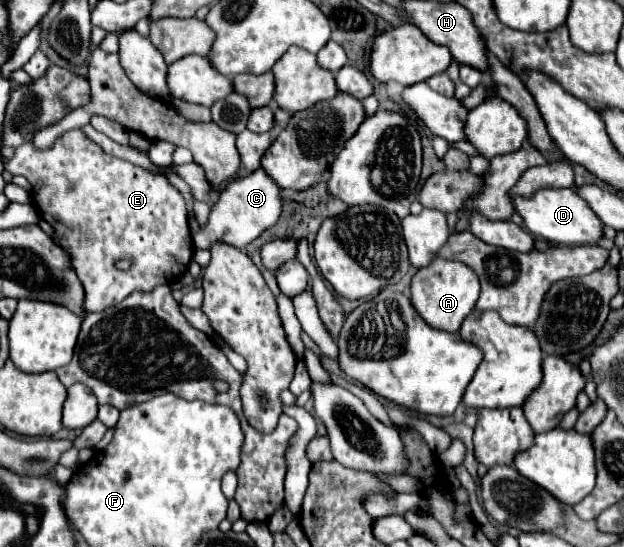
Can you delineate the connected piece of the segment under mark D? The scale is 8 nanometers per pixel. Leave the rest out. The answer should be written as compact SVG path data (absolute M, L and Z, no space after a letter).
M544 188L534 192L530 198L514 196L512 206L516 214L524 220L524 226L540 238L560 246L578 246L578 244L596 244L602 238L604 224L588 208L588 204L572 188Z

